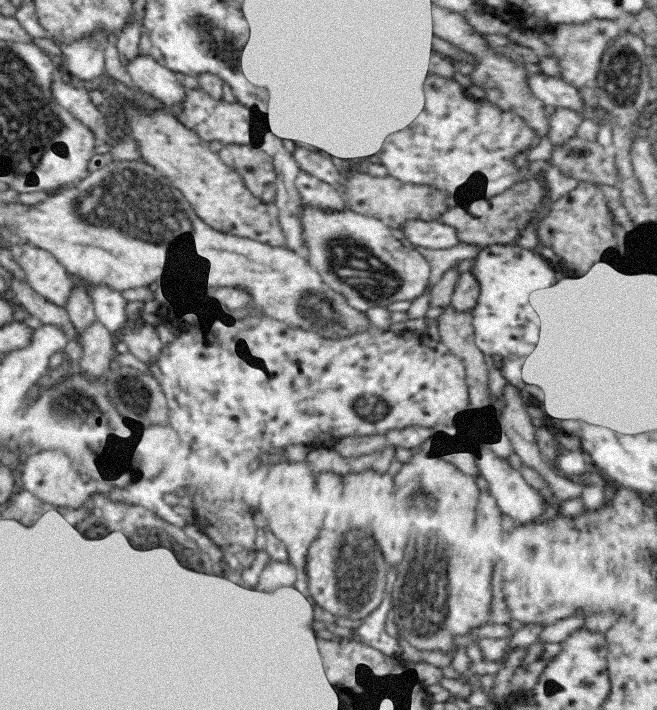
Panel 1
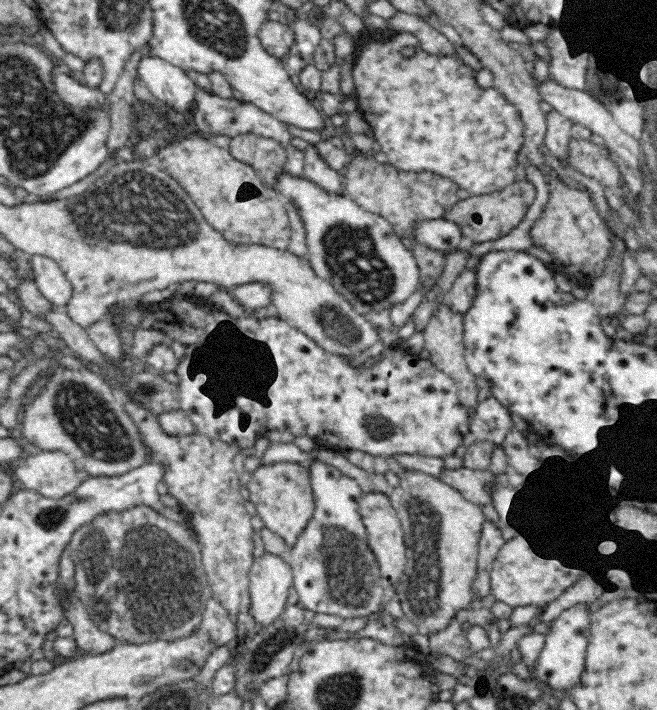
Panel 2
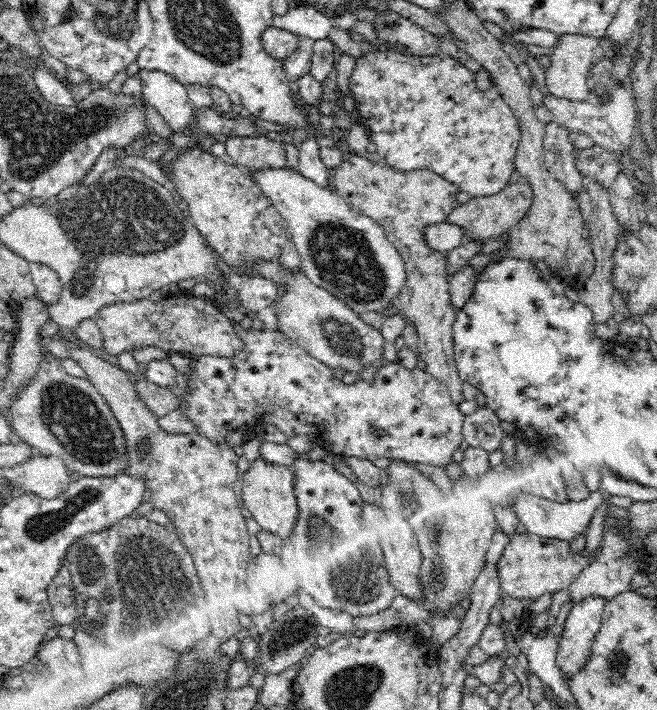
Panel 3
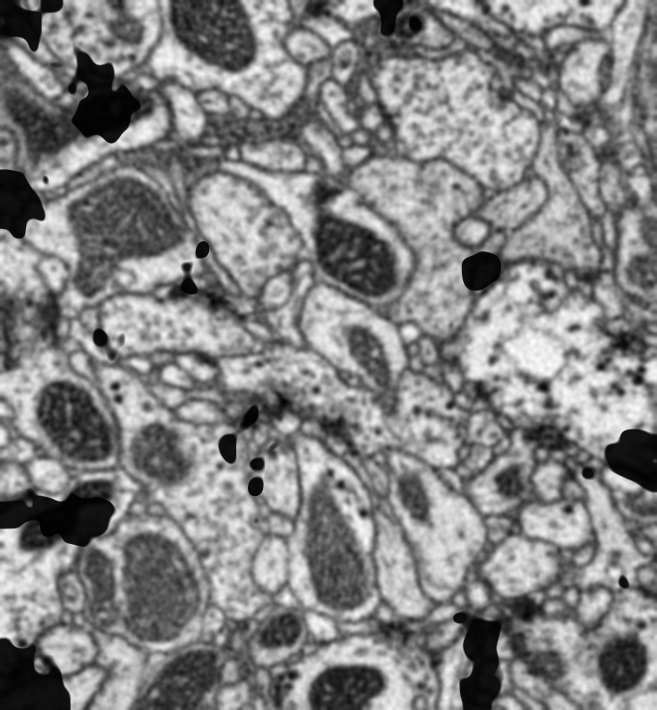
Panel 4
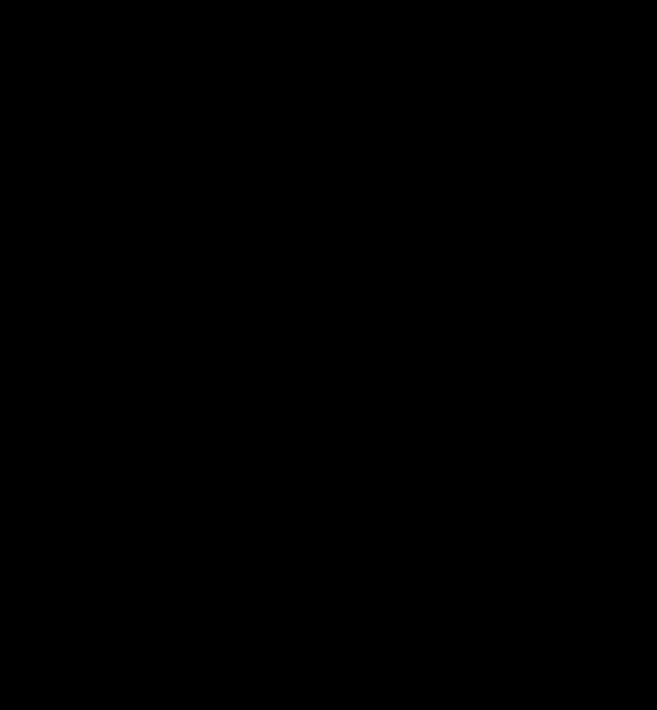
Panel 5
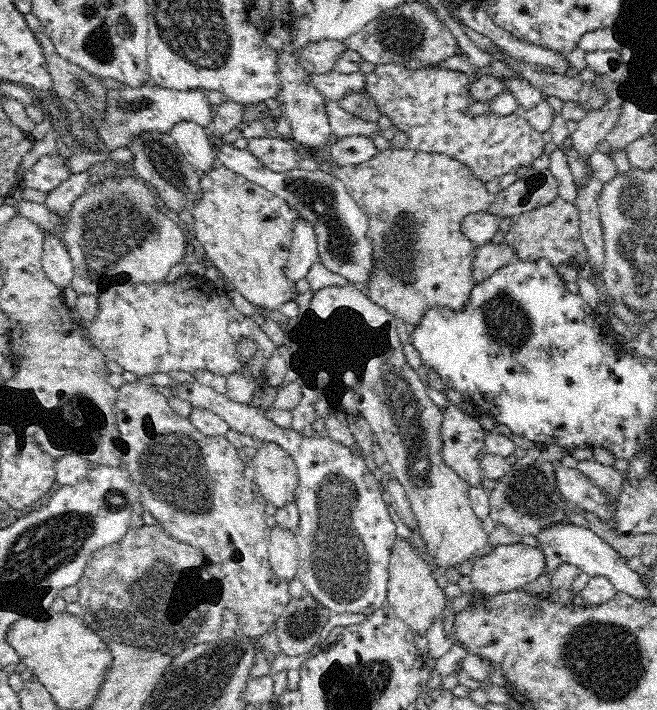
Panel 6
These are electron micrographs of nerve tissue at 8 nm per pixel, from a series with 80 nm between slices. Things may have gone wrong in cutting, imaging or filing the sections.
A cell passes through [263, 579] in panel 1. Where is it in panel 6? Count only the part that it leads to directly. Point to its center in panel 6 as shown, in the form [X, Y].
[284, 551]

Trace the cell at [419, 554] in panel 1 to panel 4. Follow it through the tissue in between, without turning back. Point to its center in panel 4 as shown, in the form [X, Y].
[445, 531]

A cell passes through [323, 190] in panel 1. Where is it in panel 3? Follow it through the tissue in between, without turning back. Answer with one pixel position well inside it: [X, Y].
[311, 165]

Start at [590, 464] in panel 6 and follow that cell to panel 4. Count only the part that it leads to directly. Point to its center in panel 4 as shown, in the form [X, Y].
[616, 566]

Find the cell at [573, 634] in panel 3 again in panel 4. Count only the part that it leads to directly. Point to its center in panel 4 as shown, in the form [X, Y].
[595, 602]

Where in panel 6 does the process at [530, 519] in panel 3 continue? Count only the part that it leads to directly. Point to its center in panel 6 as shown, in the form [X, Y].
[570, 544]

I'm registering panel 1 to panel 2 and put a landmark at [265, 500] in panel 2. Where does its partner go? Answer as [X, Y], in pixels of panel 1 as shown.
[275, 506]

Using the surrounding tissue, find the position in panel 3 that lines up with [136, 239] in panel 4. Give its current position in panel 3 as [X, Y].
[129, 242]

